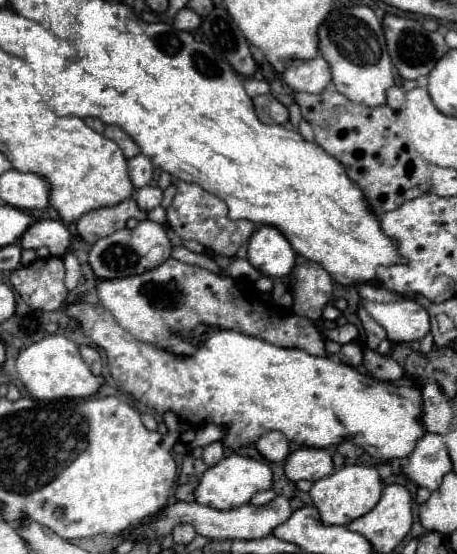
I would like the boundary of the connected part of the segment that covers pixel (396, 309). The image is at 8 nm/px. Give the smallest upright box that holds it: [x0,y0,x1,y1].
[365,300,429,342]

